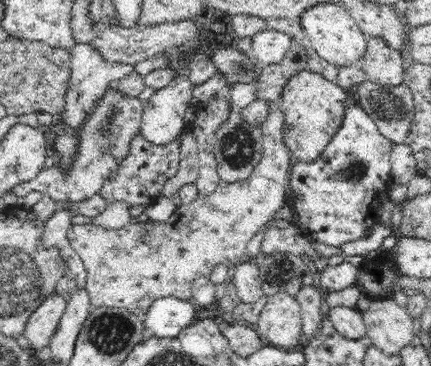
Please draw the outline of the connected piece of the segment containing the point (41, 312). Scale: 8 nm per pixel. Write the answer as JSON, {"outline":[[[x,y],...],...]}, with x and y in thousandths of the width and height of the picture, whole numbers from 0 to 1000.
{"outline":[[[139,801],[114,809],[67,863],[56,902],[56,918],[67,934],[65,951],[77,956],[111,951],[116,923],[132,902],[158,828]]]}

